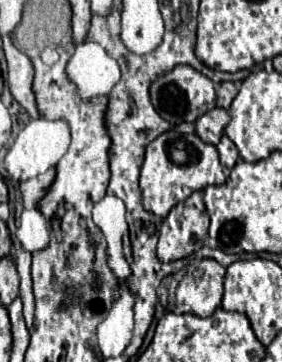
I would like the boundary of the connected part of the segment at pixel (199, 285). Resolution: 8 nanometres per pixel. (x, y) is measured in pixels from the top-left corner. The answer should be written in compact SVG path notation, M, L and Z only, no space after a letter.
M205 258L197 264L189 264L185 270L179 270L173 276L167 276L163 279L163 284L167 287L167 308L175 314L195 314L201 318L211 316L219 306L223 298L223 278L225 278L225 268L211 260Z

